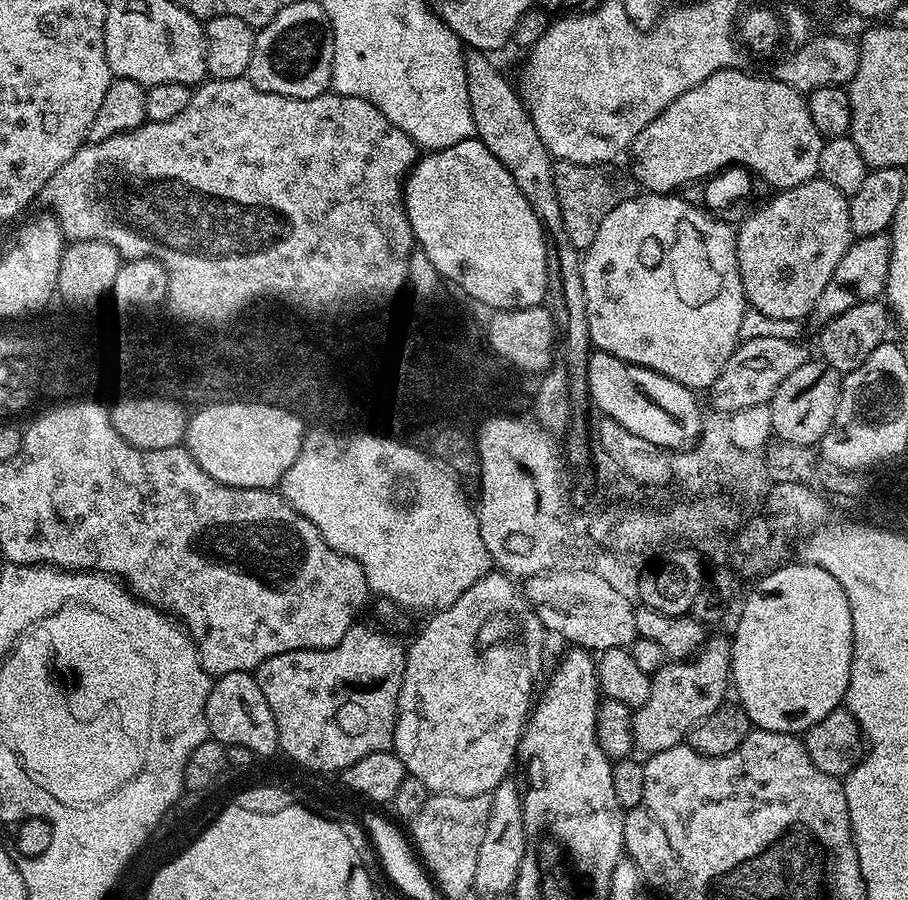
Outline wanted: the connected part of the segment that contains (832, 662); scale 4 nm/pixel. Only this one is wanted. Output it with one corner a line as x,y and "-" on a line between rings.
788,562
783,567
775,569
774,571
767,573
765,576
761,576
751,586
752,593
744,600
744,609
740,612
740,621
736,624
736,636
731,637
732,641
732,671
730,673
731,683
734,685
734,696
738,701
740,707
746,710
746,714
752,719
753,725
761,732
786,732
789,734
803,734
807,728
814,726
818,722
822,722
822,718
826,718
831,714
835,708
841,707
845,703
848,695
848,683
850,682
850,666
852,665
852,619
850,618
850,602
846,598
846,594
842,590
842,586
838,582
838,578
834,578
834,574
830,574
826,570
822,570
818,566
813,564
806,564
803,562

